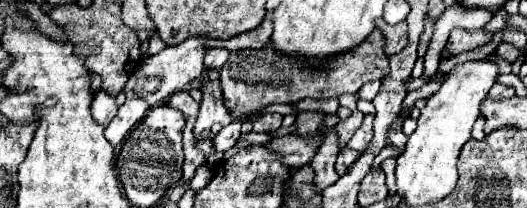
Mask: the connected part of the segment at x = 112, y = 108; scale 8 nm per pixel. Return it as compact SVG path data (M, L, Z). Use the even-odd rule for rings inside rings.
M104 90L96 92L94 94L94 100L92 100L92 116L98 124L102 126L108 126L108 122L116 116L118 112L118 104L116 104L116 98L106 94Z

